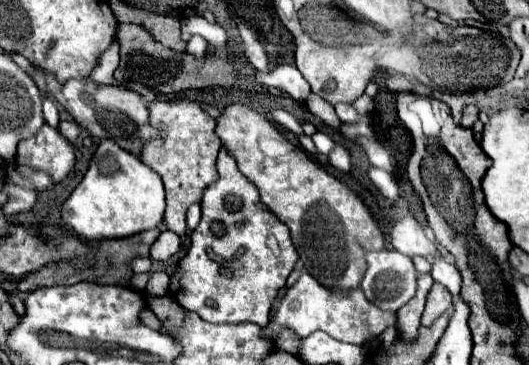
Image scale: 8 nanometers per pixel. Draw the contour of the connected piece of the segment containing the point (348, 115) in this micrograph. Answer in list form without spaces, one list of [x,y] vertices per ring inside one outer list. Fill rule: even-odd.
[[[338,103],[334,109],[336,109],[336,113],[338,113],[338,117],[340,117],[342,123],[354,123],[354,121],[358,121],[358,117],[360,117],[360,115],[354,111],[354,107],[348,105],[348,103]]]

